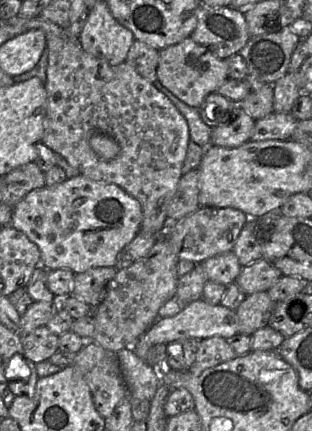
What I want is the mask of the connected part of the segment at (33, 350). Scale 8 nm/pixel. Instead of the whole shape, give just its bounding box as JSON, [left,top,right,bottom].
[22,326,59,364]

